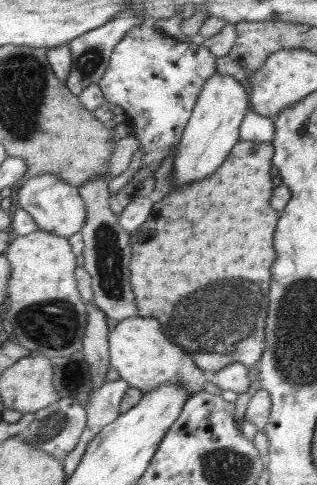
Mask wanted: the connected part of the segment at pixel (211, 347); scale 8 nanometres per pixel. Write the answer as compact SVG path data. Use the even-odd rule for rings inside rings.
M238 142L208 180L198 180L170 192L152 206L146 222L130 234L130 284L138 314L154 316L167 339L188 354L200 370L216 372L240 362L248 370L248 380L254 380L250 369L260 361L265 347L270 266L276 258L272 236L278 212L268 206L274 188L270 180L272 156L271 143Z

